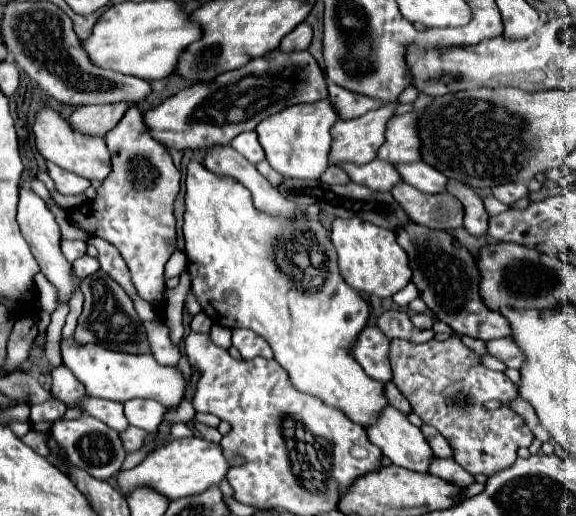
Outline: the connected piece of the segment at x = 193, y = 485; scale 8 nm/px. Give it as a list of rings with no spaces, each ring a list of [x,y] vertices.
[[[191,436],[191,438],[173,440],[161,450],[151,452],[139,466],[119,472],[117,482],[125,494],[129,494],[137,486],[151,486],[163,496],[177,500],[177,498],[185,498],[191,494],[203,494],[209,486],[219,486],[221,480],[227,476],[227,470],[233,466],[241,466],[241,464],[243,464],[241,456],[227,460],[221,450],[221,444],[207,442],[201,436]]]

